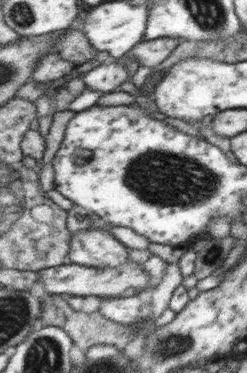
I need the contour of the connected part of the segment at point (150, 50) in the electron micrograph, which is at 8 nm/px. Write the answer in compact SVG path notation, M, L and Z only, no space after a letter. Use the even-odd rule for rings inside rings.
M167 37L152 41L139 41L125 55L130 56L138 66L151 68L165 62L179 43L179 39Z

